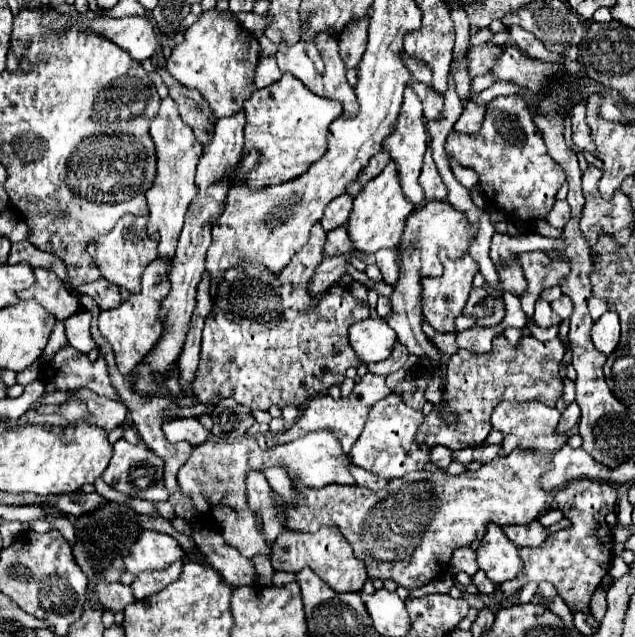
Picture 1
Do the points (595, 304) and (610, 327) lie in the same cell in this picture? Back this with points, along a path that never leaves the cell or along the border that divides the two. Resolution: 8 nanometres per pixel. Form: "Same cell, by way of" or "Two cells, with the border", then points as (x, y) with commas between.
Two cells, with the border (595, 322), (596, 320), (598, 320), (598, 318), (600, 318), (600, 316), (602, 316), (602, 314), (604, 314), (604, 312), (609, 311)

